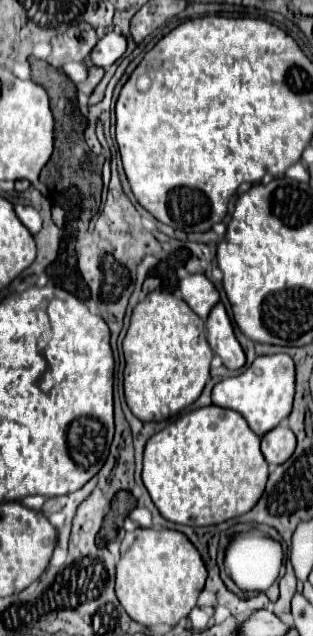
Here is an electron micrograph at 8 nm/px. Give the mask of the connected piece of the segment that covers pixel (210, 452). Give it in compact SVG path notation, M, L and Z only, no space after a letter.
M210 404L178 416L148 440L142 480L154 506L166 520L188 526L210 526L254 508L268 480L268 464L260 452L260 436L248 428L248 422L234 410Z

